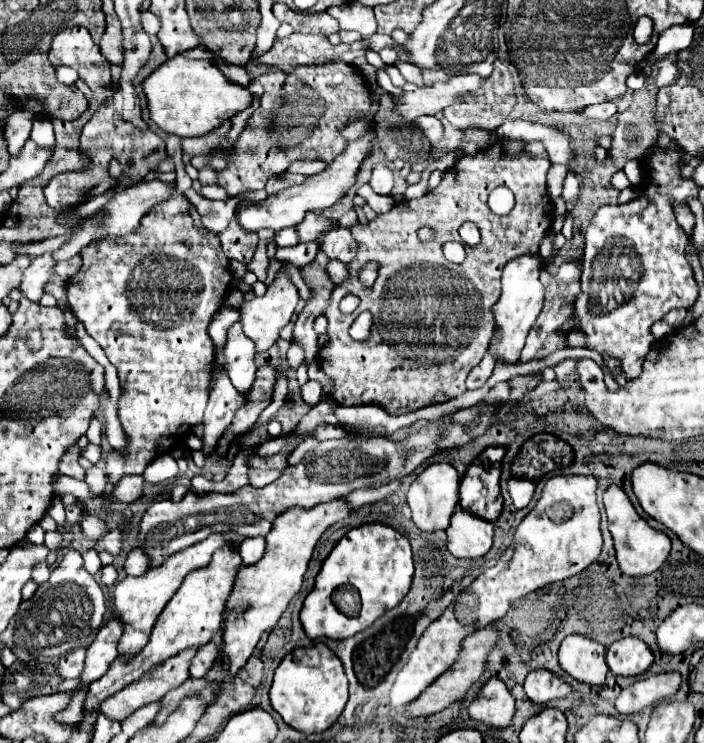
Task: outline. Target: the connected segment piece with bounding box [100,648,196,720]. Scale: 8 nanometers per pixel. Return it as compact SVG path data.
M188 648L178 656L172 656L172 660L166 660L164 664L160 664L156 670L144 674L142 680L116 692L116 696L110 696L108 700L104 700L104 704L100 704L102 714L114 720L124 720L134 710L150 702L162 700L162 696L168 690L178 688L190 678L188 664L194 654L196 654L196 648Z

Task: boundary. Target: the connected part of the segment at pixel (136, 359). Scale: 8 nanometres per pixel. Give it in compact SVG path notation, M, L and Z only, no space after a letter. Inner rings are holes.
M174 192L170 200L144 216L136 232L116 236L116 240L102 240L100 244L88 244L88 248L80 252L82 268L66 284L74 316L102 346L120 378L122 394L118 400L118 416L130 444L126 456L120 456L118 452L108 456L106 476L110 484L116 484L124 474L142 474L156 456L172 450L184 434L188 434L196 424L202 424L214 368L214 344L208 336L208 324L230 290L232 274L218 236L212 232L208 232L208 236L198 234L192 218L188 216L188 204L190 202L184 196ZM128 306L168 308L162 318L162 324L166 326L156 324L156 320L144 320L136 308L130 308L128 312Z

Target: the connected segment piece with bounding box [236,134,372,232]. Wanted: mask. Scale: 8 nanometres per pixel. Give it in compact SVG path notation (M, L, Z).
M366 134L364 138L356 140L356 142L348 142L348 146L344 148L344 152L320 174L316 176L308 176L304 184L300 186L292 186L284 192L278 192L274 196L268 196L264 202L252 202L246 204L244 200L236 206L236 218L238 224L246 230L246 232L258 232L262 228L270 228L270 230L282 230L282 228L290 228L302 222L306 212L316 212L316 210L324 210L332 204L336 204L344 192L354 184L356 180L356 172L360 168L360 162L364 160L364 156L372 150L370 144L370 134Z

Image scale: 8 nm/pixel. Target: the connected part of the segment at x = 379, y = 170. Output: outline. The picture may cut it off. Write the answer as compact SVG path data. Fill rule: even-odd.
M378 164L378 166L374 166L374 170L372 170L370 186L372 186L372 190L374 190L376 194L390 194L390 190L392 190L392 186L394 186L394 174L392 174L386 166Z

